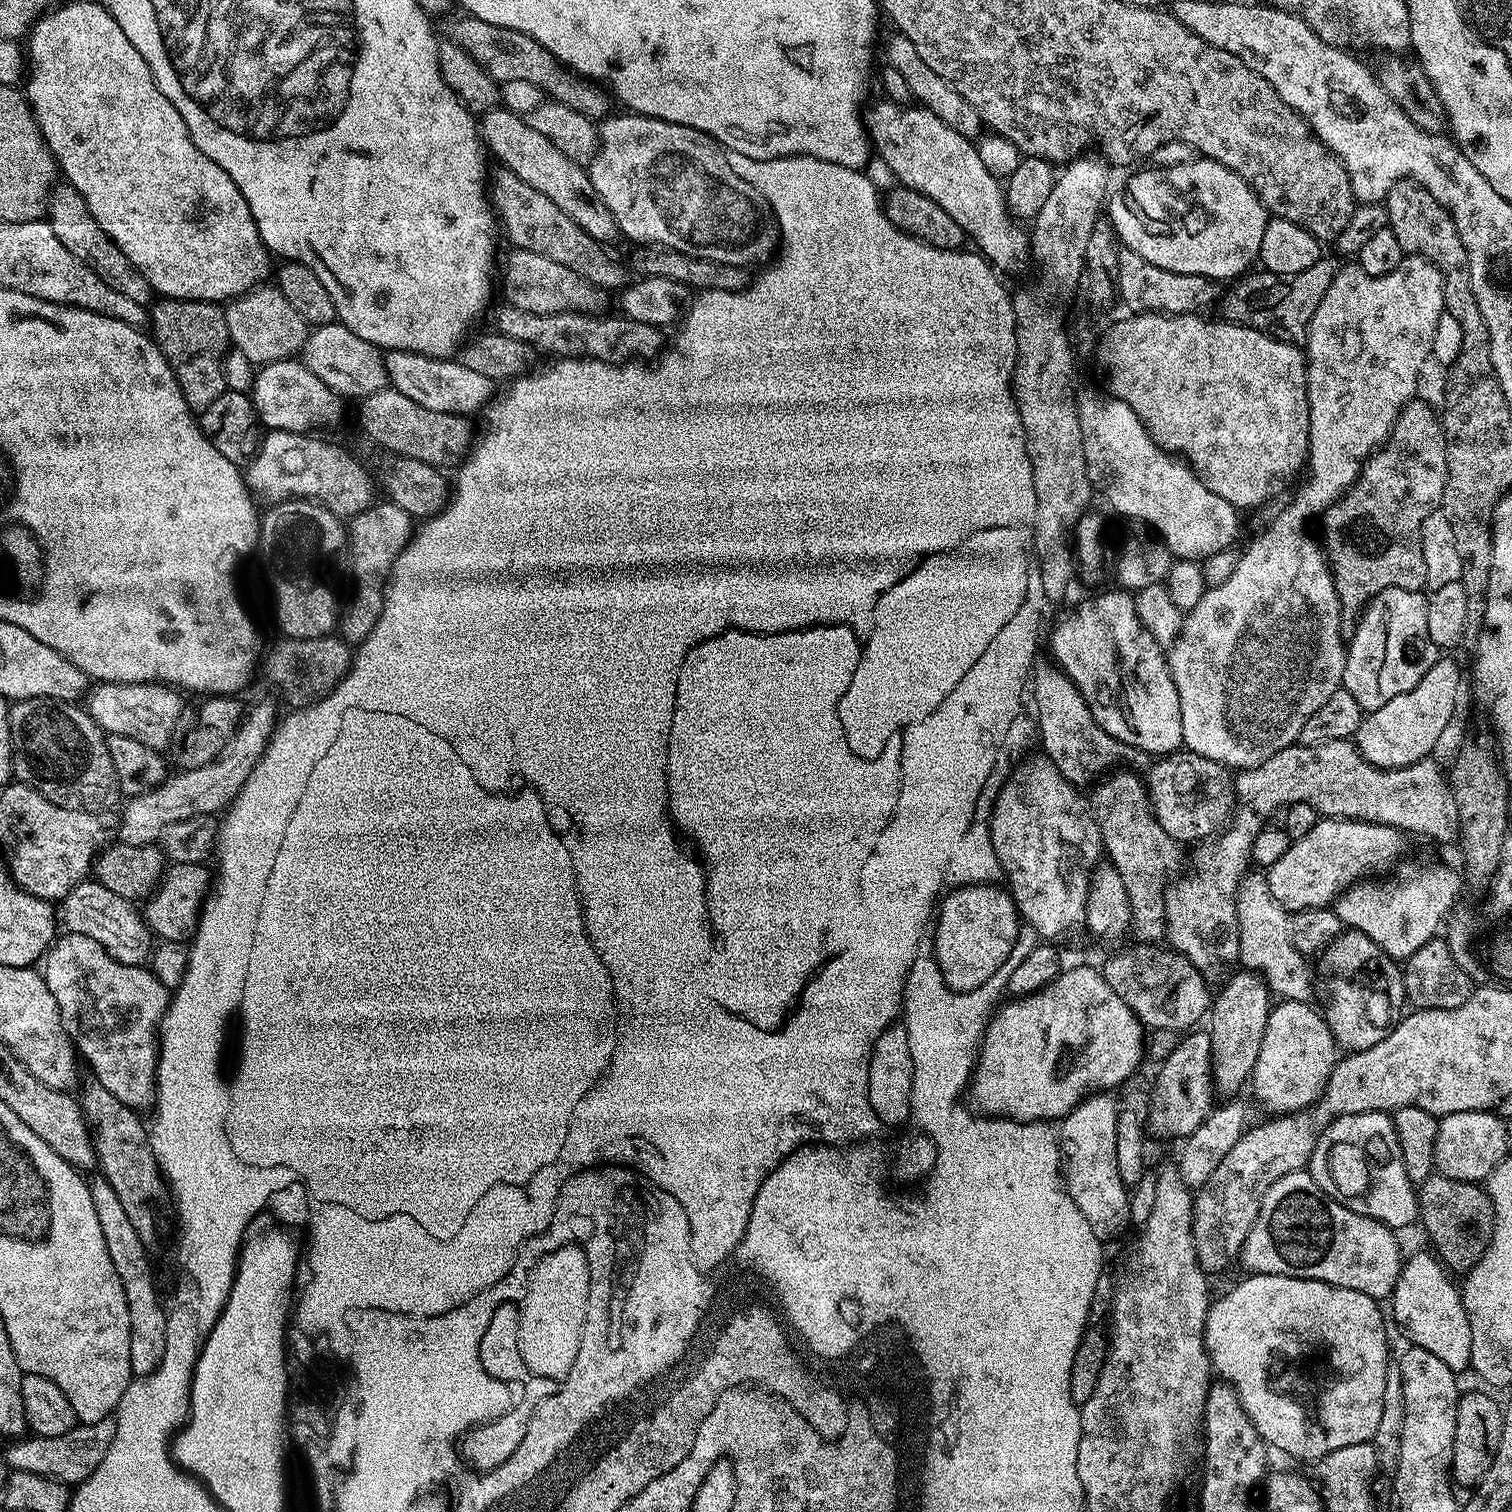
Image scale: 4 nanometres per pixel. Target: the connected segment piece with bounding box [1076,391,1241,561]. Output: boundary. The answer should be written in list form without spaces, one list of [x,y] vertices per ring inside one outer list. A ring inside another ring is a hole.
[[[1101,392],[1076,396],[1076,413],[1084,432],[1086,474],[1093,489],[1104,495],[1105,502],[1118,515],[1149,524],[1173,557],[1180,560],[1199,561],[1200,548],[1233,547],[1240,532],[1238,509],[1210,491],[1183,459],[1156,444],[1126,402]]]

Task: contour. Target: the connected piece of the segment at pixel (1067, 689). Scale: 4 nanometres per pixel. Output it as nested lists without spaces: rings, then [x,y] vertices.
[[[1040,662],[1033,667],[1030,673],[1030,700],[1036,703],[1034,724],[1038,729],[1038,744],[1040,740],[1044,747],[1043,755],[1071,784],[1091,785],[1117,766],[1131,766],[1140,770],[1140,767],[1143,769],[1149,763],[1149,753],[1139,752],[1134,746],[1106,734],[1106,730],[1098,726],[1094,714],[1090,714],[1090,706],[1086,706],[1072,679],[1055,663]]]

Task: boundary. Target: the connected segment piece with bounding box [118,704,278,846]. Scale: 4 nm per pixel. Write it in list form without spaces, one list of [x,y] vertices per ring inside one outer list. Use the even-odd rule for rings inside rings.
[[[256,704],[253,708],[249,707],[244,713],[244,719],[236,727],[235,734],[230,739],[223,741],[220,752],[206,766],[180,770],[169,775],[158,787],[149,792],[143,792],[141,796],[131,797],[127,801],[128,805],[124,808],[124,813],[118,816],[118,840],[121,844],[130,846],[142,846],[159,841],[164,834],[165,828],[170,824],[182,822],[186,819],[194,819],[196,816],[211,816],[227,809],[232,803],[232,799],[242,790],[246,778],[252,773],[252,768],[260,760],[260,755],[268,745],[268,740],[278,723],[276,708],[272,704]]]

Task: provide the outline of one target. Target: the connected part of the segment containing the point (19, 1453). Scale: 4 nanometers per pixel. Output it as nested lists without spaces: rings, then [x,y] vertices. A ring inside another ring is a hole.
[[[112,1418],[93,1424],[77,1423],[68,1433],[58,1437],[40,1437],[32,1434],[9,1443],[12,1445],[8,1448],[6,1459],[9,1469],[29,1471],[30,1474],[58,1480],[67,1486],[76,1486],[100,1465],[102,1458],[106,1458],[106,1450],[110,1450],[115,1433],[116,1422]]]

